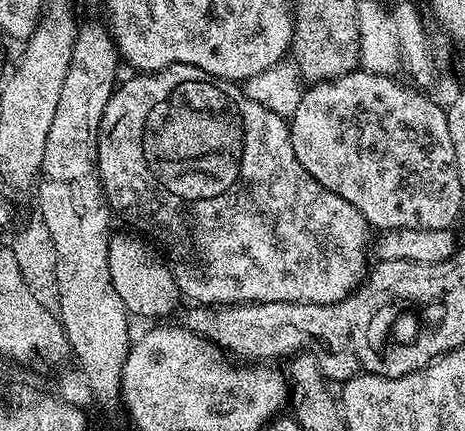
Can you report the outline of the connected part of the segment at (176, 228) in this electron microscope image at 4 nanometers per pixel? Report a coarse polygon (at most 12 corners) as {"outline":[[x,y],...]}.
{"outline":[[190,64],[102,112],[113,215],[192,304],[350,296],[368,221]]}

